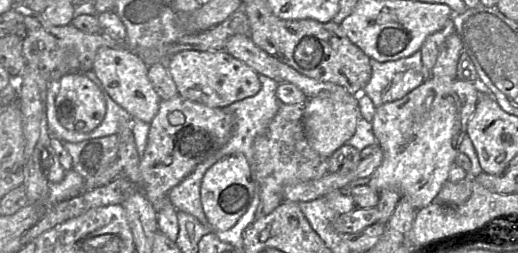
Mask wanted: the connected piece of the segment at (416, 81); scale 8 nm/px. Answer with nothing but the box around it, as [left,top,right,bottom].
[361,51,425,108]

